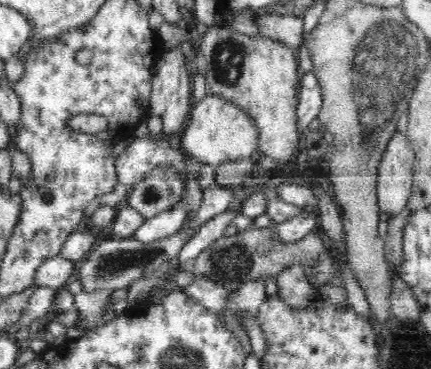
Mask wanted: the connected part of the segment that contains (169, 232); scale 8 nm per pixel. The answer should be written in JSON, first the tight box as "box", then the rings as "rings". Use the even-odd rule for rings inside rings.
{"box":[133,197,189,243],"rings":[[[183,197],[170,210],[162,211],[153,217],[145,217],[144,222],[134,232],[133,238],[149,243],[159,238],[172,236],[180,230],[189,215],[189,204]]]}

